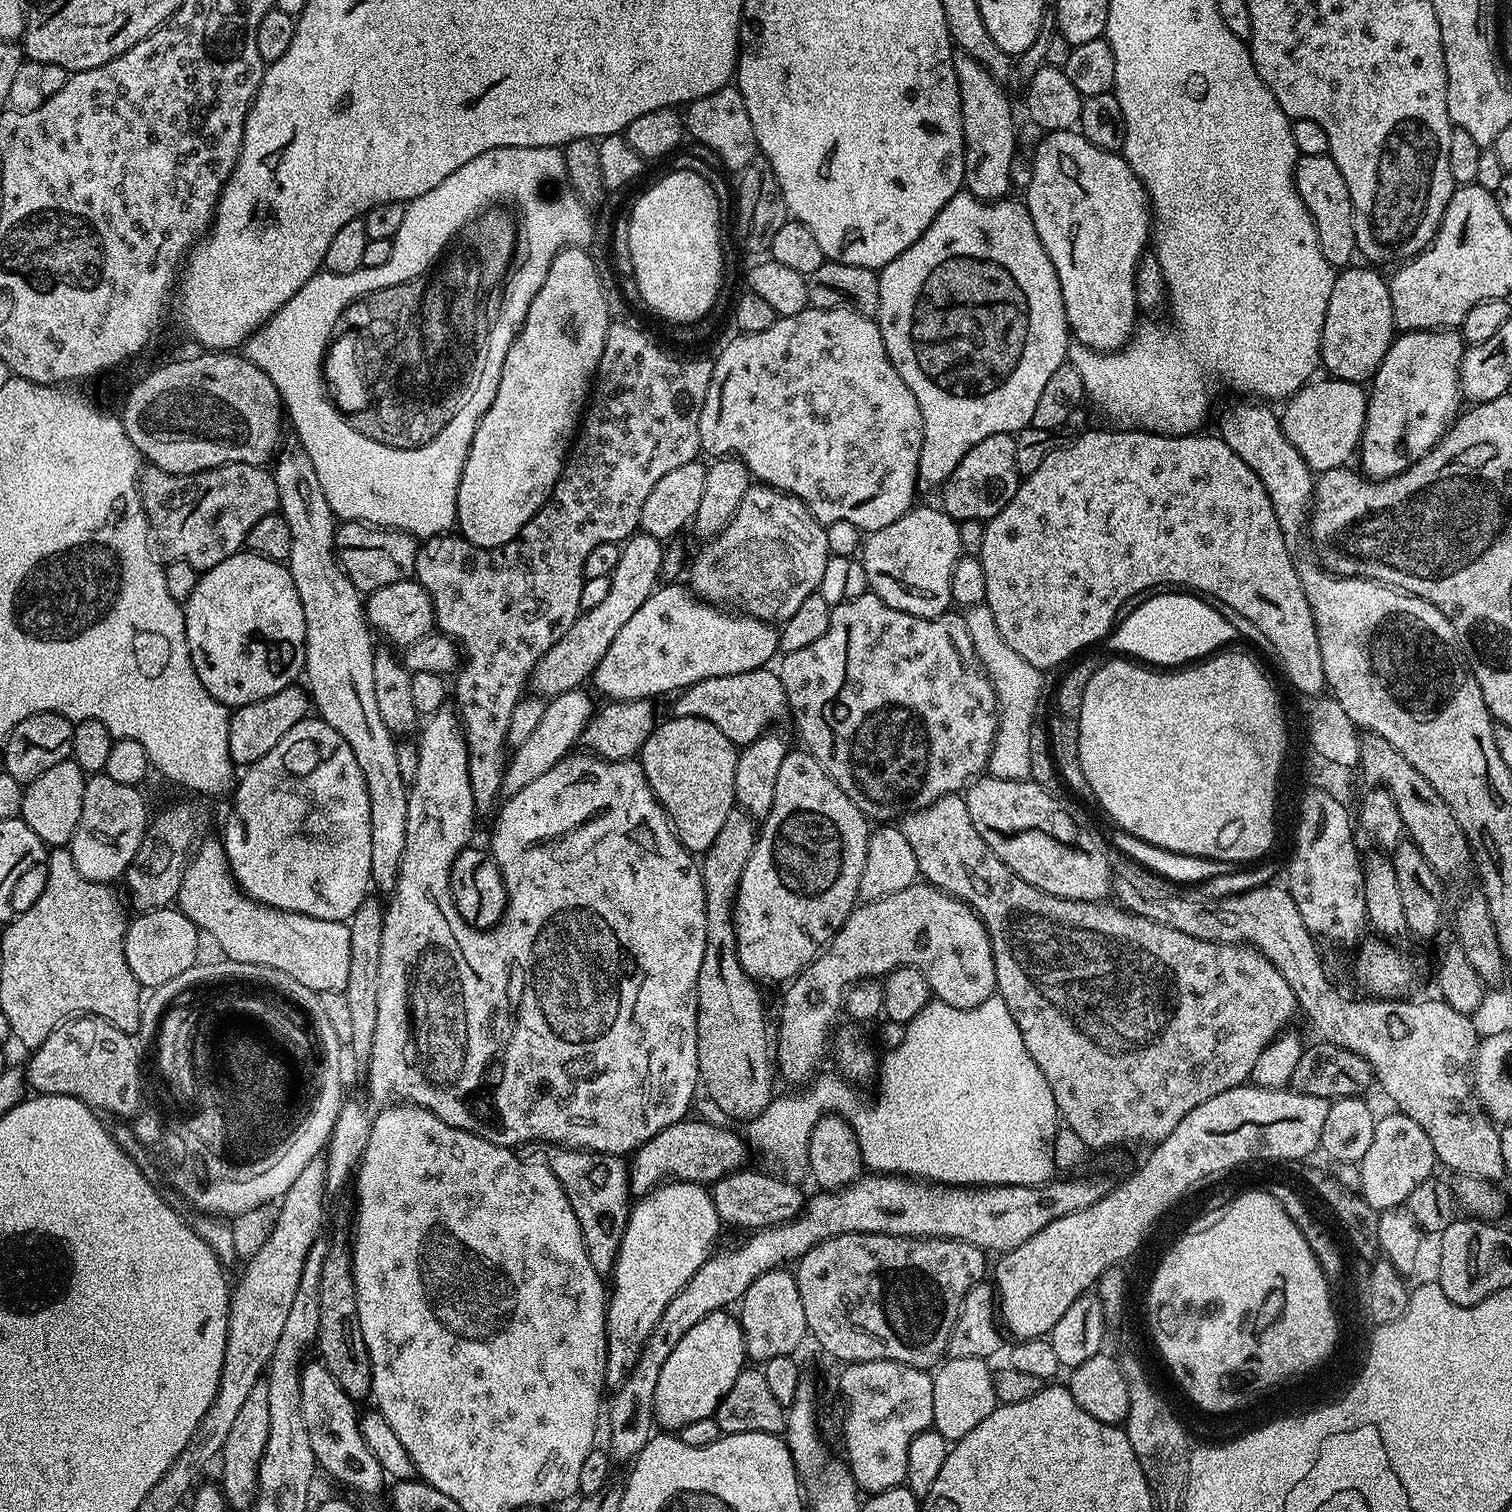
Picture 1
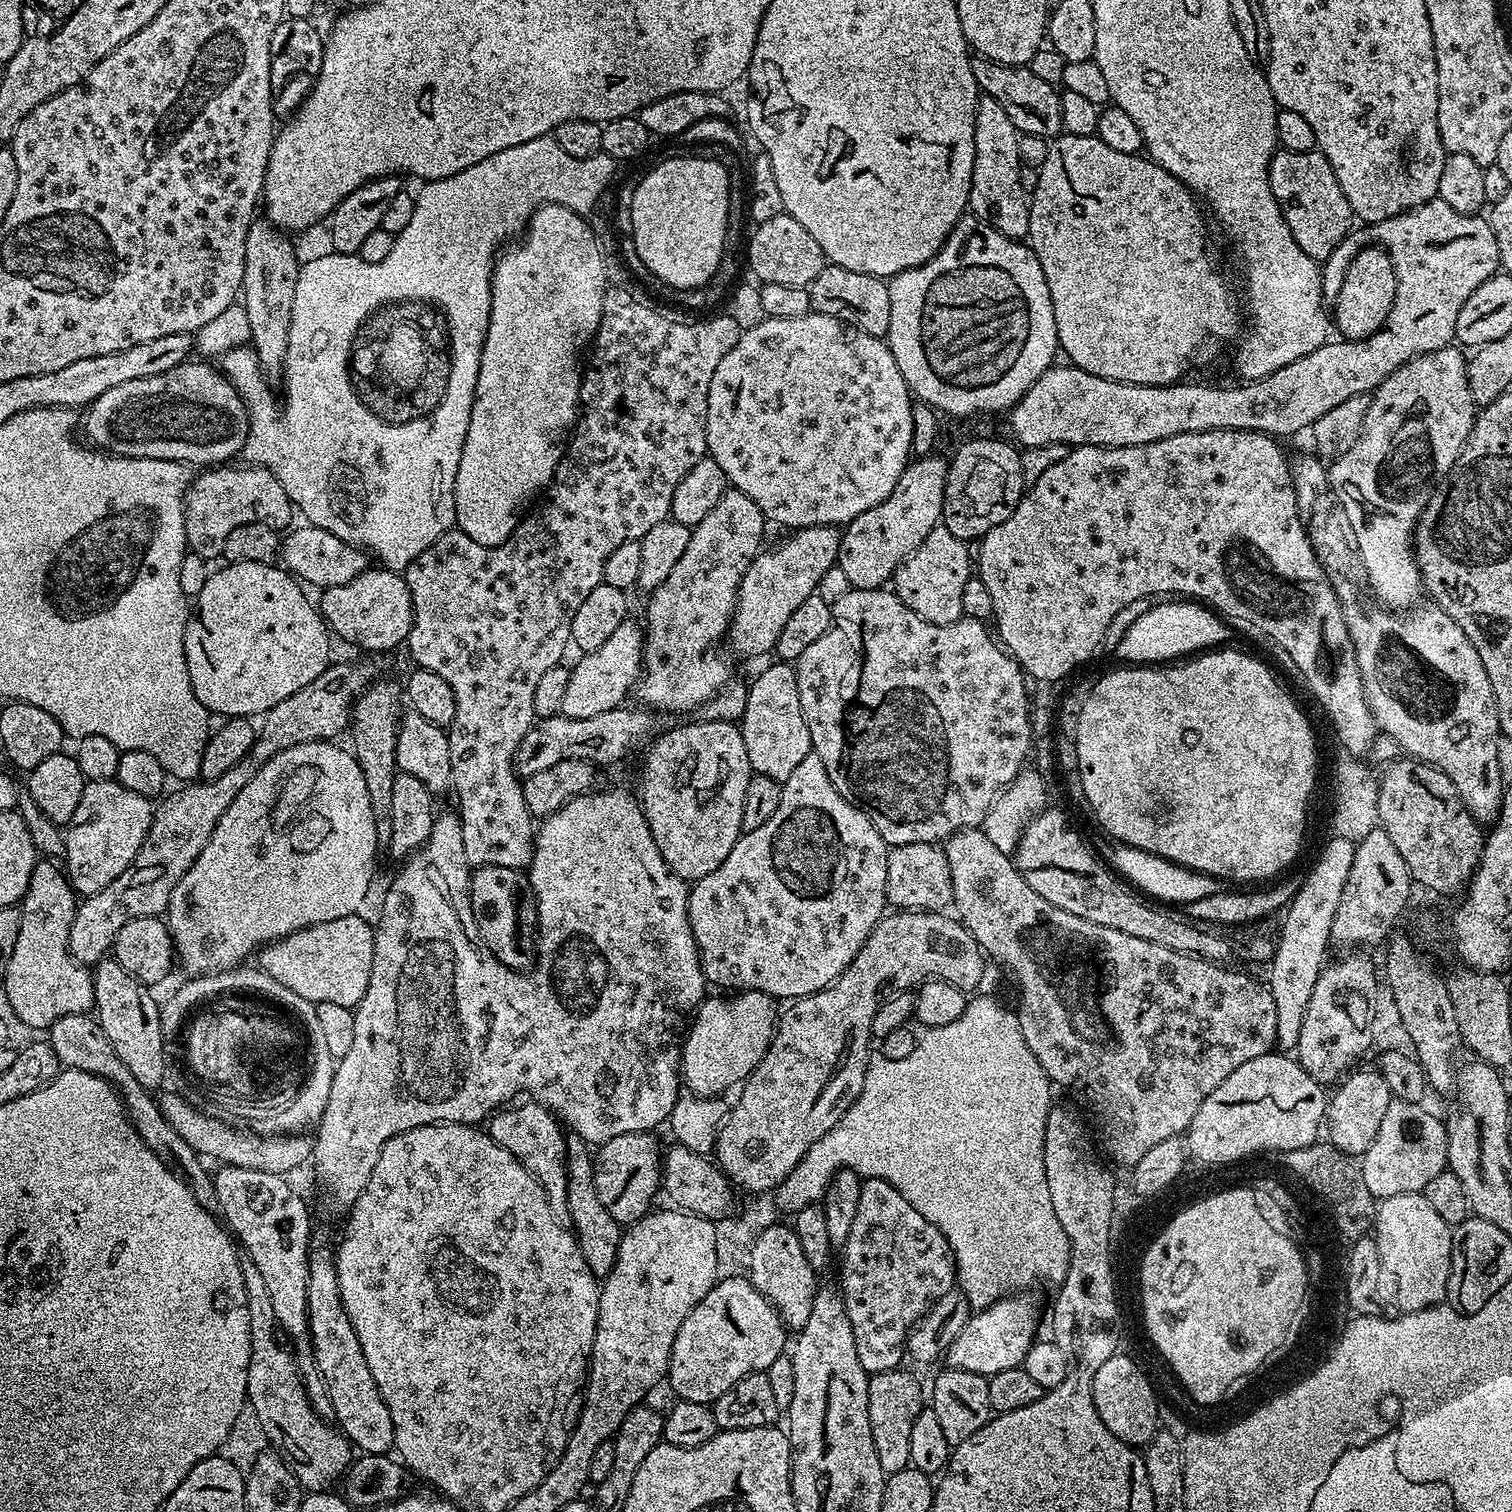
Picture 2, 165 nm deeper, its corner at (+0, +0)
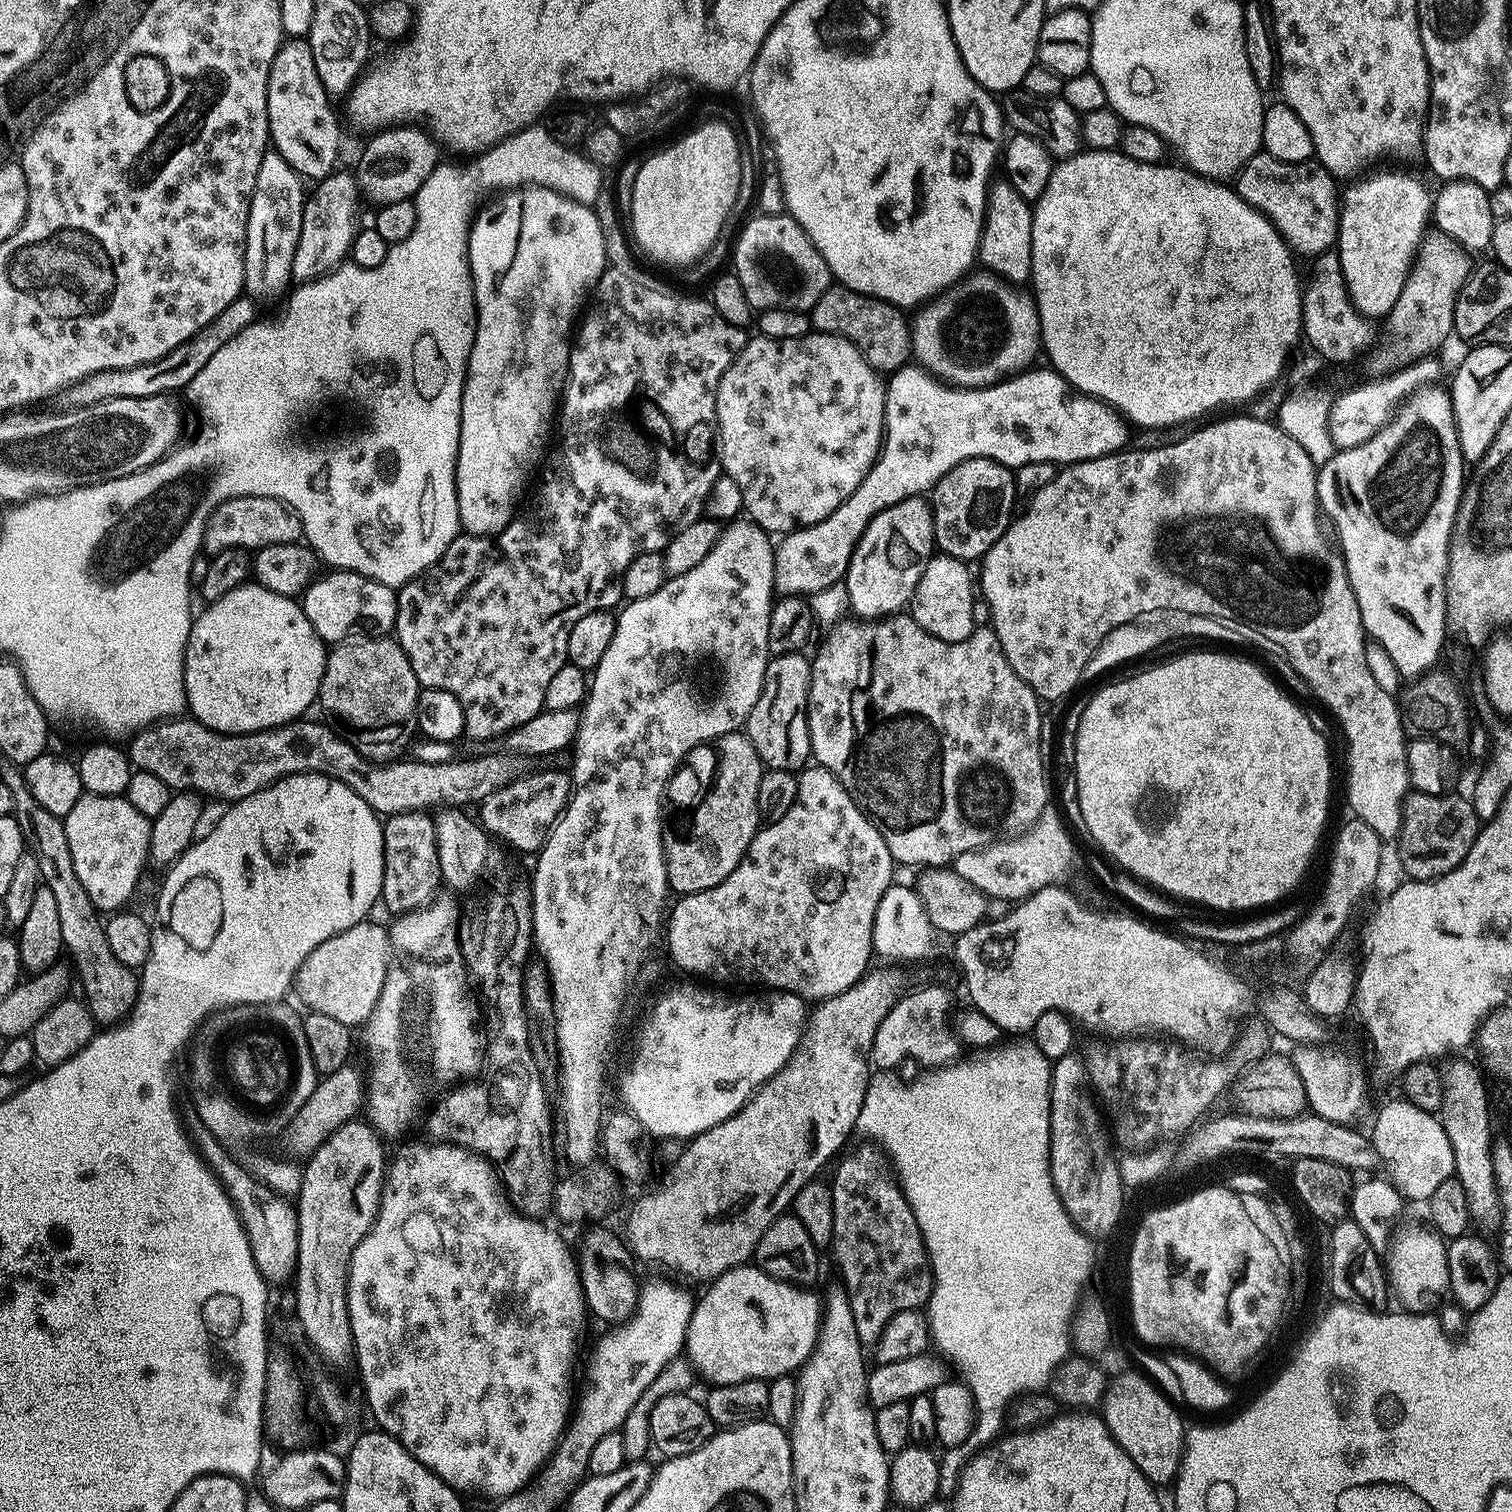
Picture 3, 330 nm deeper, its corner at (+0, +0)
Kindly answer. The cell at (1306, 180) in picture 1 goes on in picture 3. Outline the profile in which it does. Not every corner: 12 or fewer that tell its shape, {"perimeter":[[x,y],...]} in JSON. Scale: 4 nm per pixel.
{"perimeter":[[1263,150],[1234,177],[1301,257],[1336,243],[1332,173]]}

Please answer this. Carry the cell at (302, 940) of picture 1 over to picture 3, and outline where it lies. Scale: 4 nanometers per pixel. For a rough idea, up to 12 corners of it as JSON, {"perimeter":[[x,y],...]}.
{"perimeter":[[366,919],[296,972],[305,1009],[364,1026],[393,960]]}

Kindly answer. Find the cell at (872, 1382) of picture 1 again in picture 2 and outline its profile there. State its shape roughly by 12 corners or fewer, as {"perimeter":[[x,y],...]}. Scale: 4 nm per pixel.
{"perimeter":[[905,1370],[868,1382],[874,1450],[885,1474],[909,1467],[920,1384]]}

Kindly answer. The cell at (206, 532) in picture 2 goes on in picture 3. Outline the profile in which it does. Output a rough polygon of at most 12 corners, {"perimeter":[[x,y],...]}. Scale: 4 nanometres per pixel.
{"perimeter":[[280,500],[222,502],[203,551],[295,544],[304,523]]}

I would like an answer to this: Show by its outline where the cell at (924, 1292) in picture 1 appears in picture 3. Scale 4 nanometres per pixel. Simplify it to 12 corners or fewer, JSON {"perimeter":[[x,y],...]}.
{"perimeter":[[849,1147],[832,1192],[792,1210],[832,1240],[854,1330],[870,1346],[932,1293],[920,1227],[888,1154]]}

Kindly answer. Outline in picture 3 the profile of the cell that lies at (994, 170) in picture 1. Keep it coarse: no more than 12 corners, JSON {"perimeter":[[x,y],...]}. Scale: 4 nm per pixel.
{"perimeter":[[1007,179],[988,190],[978,260],[1032,279],[1033,205]]}

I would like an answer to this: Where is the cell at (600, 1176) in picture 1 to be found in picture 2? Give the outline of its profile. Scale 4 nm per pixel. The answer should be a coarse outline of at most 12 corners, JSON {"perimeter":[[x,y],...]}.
{"perimeter":[[517,1103],[486,1131],[535,1180],[565,1163],[566,1132],[547,1108]]}

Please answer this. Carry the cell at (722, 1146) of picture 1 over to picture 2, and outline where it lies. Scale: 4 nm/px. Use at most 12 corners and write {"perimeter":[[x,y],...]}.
{"perimeter":[[652,1132],[618,1134],[594,1152],[592,1181],[622,1226],[662,1188]]}

